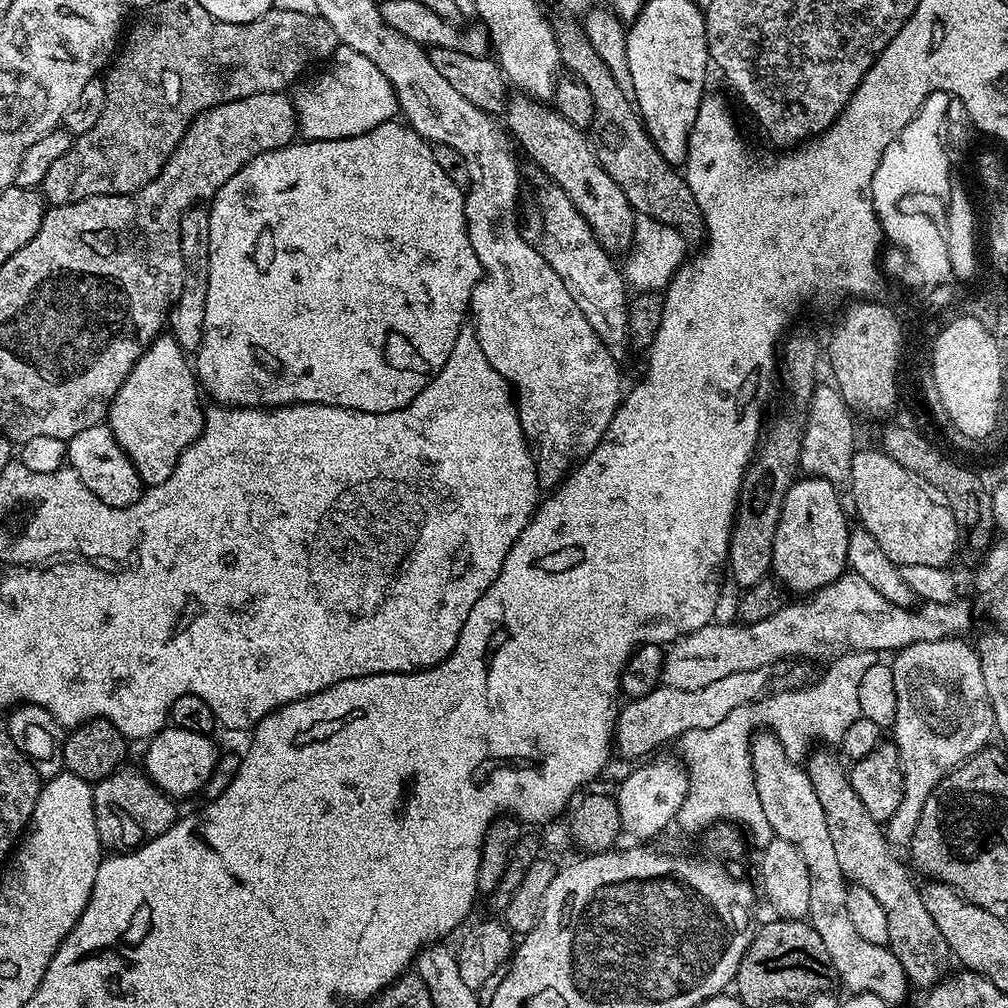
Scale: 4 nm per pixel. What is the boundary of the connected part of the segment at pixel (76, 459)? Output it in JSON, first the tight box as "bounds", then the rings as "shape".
{"bounds":[66,423,146,508],"shape":[[[107,423],[89,426],[87,430],[82,430],[82,434],[70,438],[66,442],[66,464],[73,468],[78,478],[82,478],[86,490],[90,490],[111,508],[125,508],[138,502],[146,488],[140,480],[138,470],[122,450],[122,446],[118,446]]]}

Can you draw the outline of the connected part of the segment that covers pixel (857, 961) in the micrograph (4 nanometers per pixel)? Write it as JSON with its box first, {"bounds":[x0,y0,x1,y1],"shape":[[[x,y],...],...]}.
{"bounds":[752,730,910,1006],"shape":[[[760,730],[752,738],[752,773],[758,790],[758,802],[766,813],[766,822],[772,827],[775,839],[790,842],[794,850],[802,856],[806,864],[806,874],[810,878],[810,910],[807,919],[818,930],[826,954],[830,954],[832,969],[841,985],[845,984],[852,994],[869,992],[894,1006],[907,998],[910,993],[908,975],[902,970],[902,962],[892,949],[874,942],[866,942],[854,930],[850,917],[846,915],[846,881],[842,866],[834,855],[830,830],[826,826],[826,814],[822,814],[822,802],[814,794],[807,771],[800,768],[795,759],[786,754],[780,739],[771,730]]]}

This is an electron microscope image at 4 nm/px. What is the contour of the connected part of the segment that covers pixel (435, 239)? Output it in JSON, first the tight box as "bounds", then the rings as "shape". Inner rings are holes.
{"bounds":[194,119,482,412],"shape":[[[391,119],[382,126],[374,126],[374,130],[366,134],[358,134],[341,140],[293,142],[284,148],[258,154],[250,158],[250,162],[246,162],[246,166],[242,166],[242,170],[238,170],[238,174],[234,174],[234,178],[230,178],[230,182],[226,182],[226,186],[222,186],[222,190],[218,190],[212,197],[208,208],[210,218],[209,289],[206,295],[204,337],[201,338],[200,348],[194,353],[194,371],[201,389],[207,395],[209,392],[215,403],[227,404],[233,408],[282,408],[285,404],[325,404],[335,408],[349,408],[363,412],[389,412],[405,408],[410,402],[414,402],[414,398],[418,398],[418,394],[422,394],[422,390],[426,390],[428,383],[439,374],[442,366],[446,366],[446,358],[450,358],[450,350],[454,350],[454,342],[465,327],[466,317],[470,312],[472,291],[482,275],[480,263],[478,254],[474,254],[474,246],[470,246],[470,238],[466,230],[464,192],[461,185],[450,182],[450,178],[446,178],[446,170],[438,166],[429,141],[421,138],[415,130],[408,127],[407,123],[396,123],[395,119]]]}

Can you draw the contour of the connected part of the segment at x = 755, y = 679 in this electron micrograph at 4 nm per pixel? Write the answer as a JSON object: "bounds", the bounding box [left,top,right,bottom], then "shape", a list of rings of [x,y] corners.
{"bounds":[613,667,770,760],"shape":[[[767,667],[754,668],[748,671],[738,671],[726,674],[707,686],[696,690],[682,690],[681,687],[670,687],[661,684],[642,698],[627,701],[619,709],[616,718],[616,729],[613,732],[614,746],[621,757],[635,760],[640,756],[647,757],[654,747],[677,739],[694,729],[710,729],[722,722],[736,708],[762,700],[769,689],[770,674]]]}

